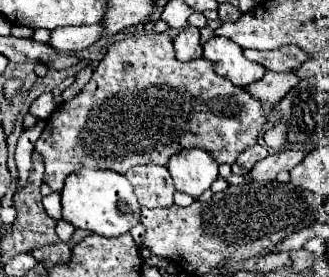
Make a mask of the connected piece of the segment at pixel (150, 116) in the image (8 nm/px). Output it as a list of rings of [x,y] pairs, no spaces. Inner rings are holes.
[[[153,33],[127,37],[113,43],[81,93],[71,101],[61,103],[51,113],[43,135],[35,143],[35,149],[41,153],[45,163],[43,181],[51,187],[51,191],[61,191],[65,177],[81,169],[81,165],[127,173],[133,165],[167,165],[167,161],[183,149],[203,149],[217,163],[233,165],[245,147],[257,143],[265,125],[267,113],[263,109],[263,103],[255,99],[247,89],[235,87],[233,83],[225,81],[225,77],[217,75],[209,59],[197,59],[189,63],[177,61],[173,39],[167,33]],[[125,63],[133,65],[127,73],[123,71]]]

